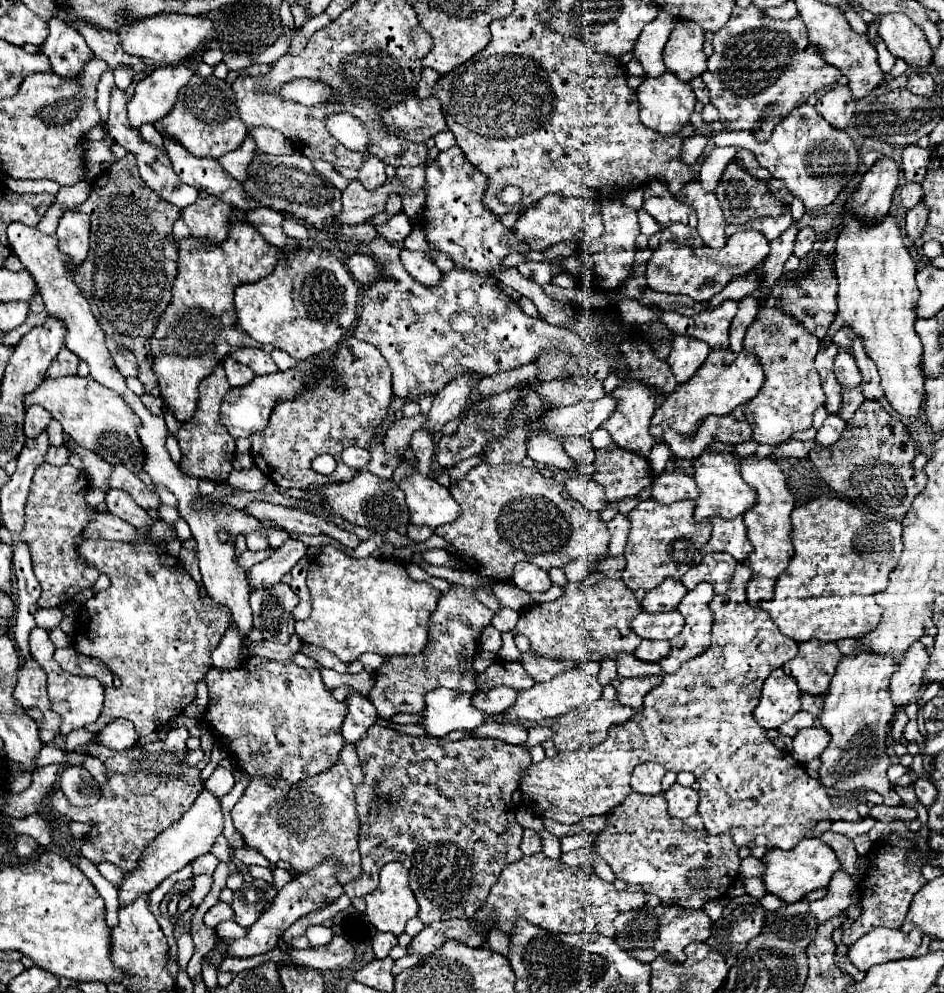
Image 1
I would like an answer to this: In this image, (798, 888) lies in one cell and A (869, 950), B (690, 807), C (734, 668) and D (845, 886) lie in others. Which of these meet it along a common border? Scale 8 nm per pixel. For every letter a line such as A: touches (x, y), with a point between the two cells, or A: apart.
A: apart
B: apart
C: touches (789, 848)
D: touches (832, 875)

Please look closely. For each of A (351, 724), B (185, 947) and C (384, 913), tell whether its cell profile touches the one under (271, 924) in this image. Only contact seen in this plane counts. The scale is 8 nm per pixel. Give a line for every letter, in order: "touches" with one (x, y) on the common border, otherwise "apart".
A: apart
B: apart
C: apart

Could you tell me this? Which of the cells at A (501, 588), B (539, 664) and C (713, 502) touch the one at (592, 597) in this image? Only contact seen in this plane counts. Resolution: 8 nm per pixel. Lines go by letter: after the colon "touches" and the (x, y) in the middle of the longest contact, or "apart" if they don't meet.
A: touches (528, 606)
B: touches (561, 658)
C: apart

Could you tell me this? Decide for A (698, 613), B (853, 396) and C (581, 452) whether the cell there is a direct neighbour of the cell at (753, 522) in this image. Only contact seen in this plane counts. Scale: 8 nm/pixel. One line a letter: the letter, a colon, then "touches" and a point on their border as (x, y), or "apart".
A: apart
B: apart
C: apart

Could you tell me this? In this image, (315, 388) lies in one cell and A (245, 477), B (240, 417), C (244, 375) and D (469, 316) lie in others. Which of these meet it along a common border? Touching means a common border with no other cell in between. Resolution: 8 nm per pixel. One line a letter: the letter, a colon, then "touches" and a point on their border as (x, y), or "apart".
A: touches (261, 472)
B: touches (276, 404)
C: apart
D: touches (380, 354)

